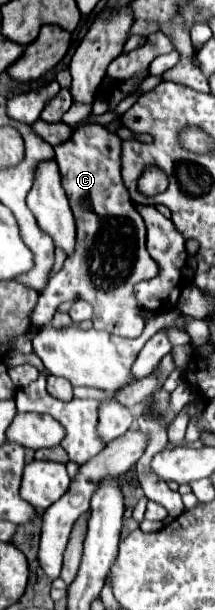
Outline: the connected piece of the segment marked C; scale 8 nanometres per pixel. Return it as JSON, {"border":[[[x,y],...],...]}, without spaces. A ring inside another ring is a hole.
{"border":[[[82,125],[54,151],[62,187],[76,219],[76,251],[40,293],[30,323],[36,329],[48,325],[60,303],[80,297],[94,307],[94,329],[128,339],[138,337],[142,335],[144,319],[138,317],[132,287],[142,279],[156,277],[160,265],[146,251],[142,215],[120,177],[120,137],[102,125]]]}

